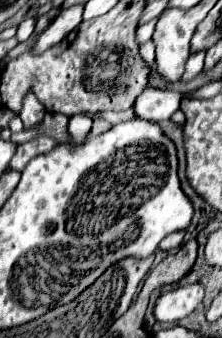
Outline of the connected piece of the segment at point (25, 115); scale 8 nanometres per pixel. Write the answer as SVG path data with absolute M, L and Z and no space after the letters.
M33 94L25 96L25 104L23 104L23 110L19 114L25 128L31 128L33 124L39 124L43 120L43 116L45 116L45 108L41 106L41 102Z

